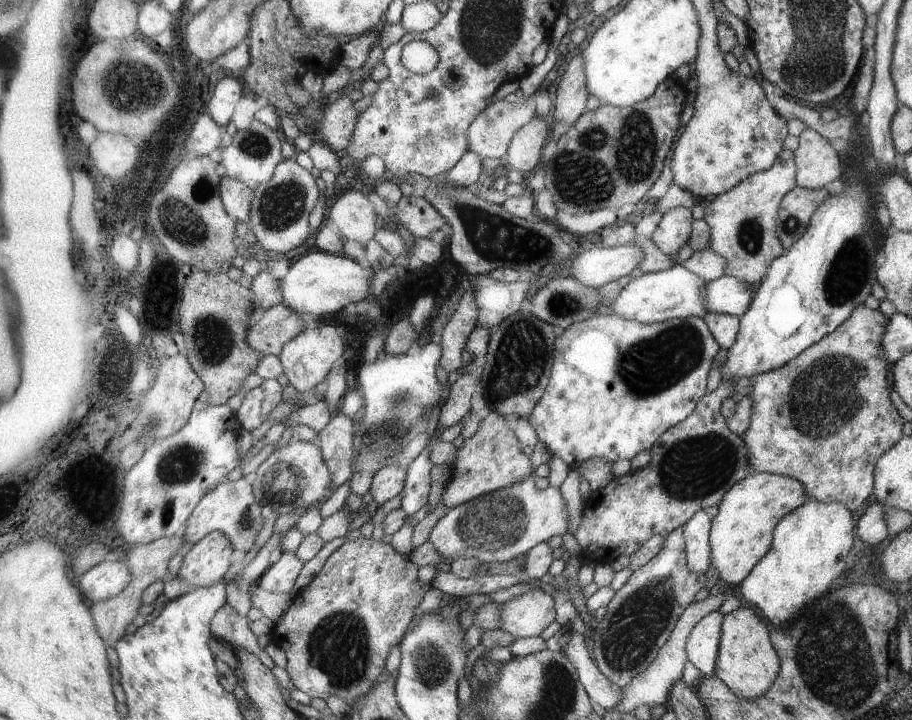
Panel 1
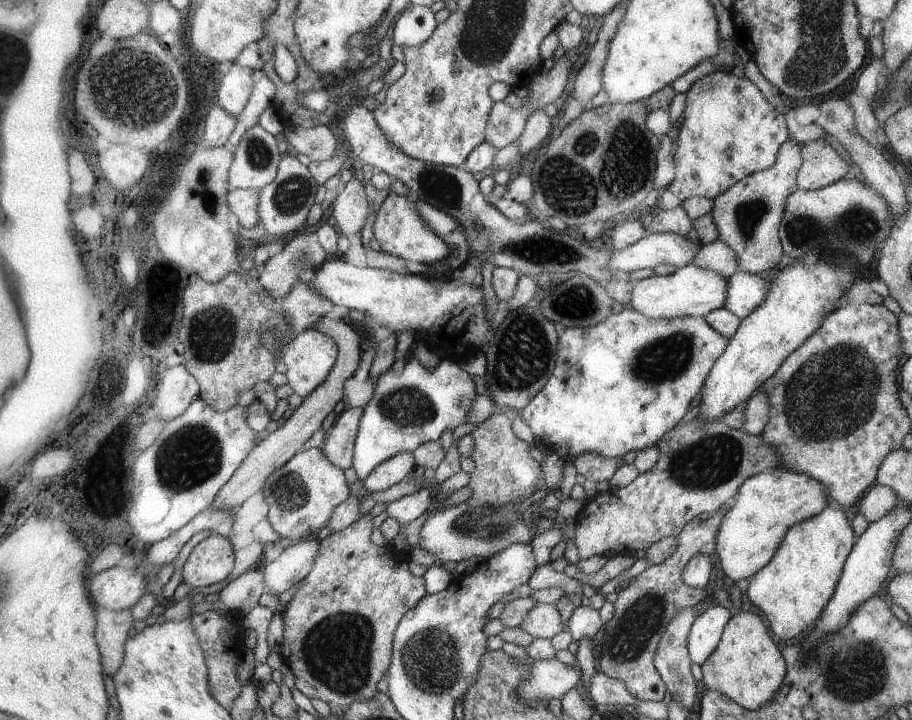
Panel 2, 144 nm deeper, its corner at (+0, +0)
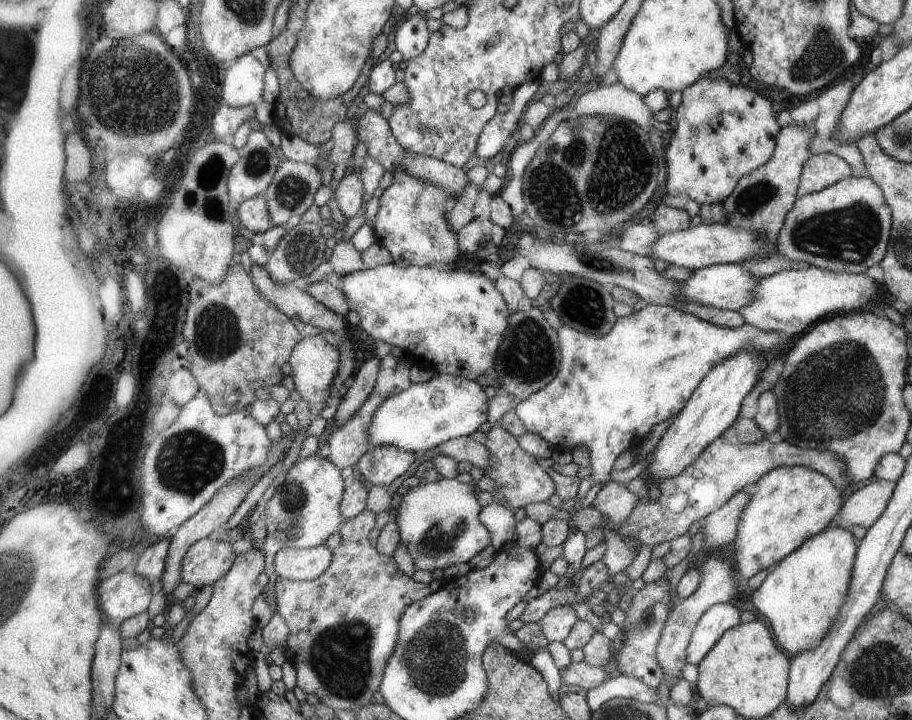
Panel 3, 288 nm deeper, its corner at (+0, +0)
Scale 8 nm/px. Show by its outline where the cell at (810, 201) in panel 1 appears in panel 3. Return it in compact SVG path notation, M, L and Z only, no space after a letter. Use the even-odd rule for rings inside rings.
M865 176L845 178L821 192L795 200L777 234L777 250L793 262L801 260L829 272L857 274L887 254L891 222L891 208L875 180Z

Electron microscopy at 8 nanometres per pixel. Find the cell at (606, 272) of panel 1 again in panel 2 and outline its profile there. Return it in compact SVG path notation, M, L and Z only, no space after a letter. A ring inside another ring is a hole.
M647 234L633 246L615 252L609 260L609 268L617 278L627 278L629 272L657 266L689 266L695 254L701 250L701 242L693 244L681 234Z

